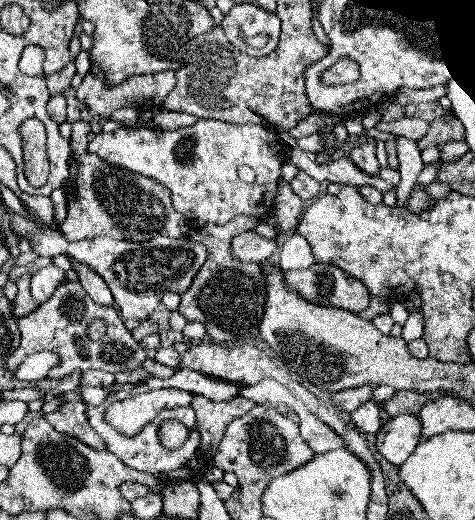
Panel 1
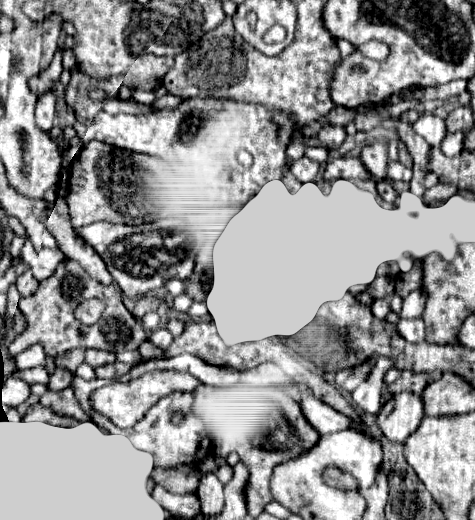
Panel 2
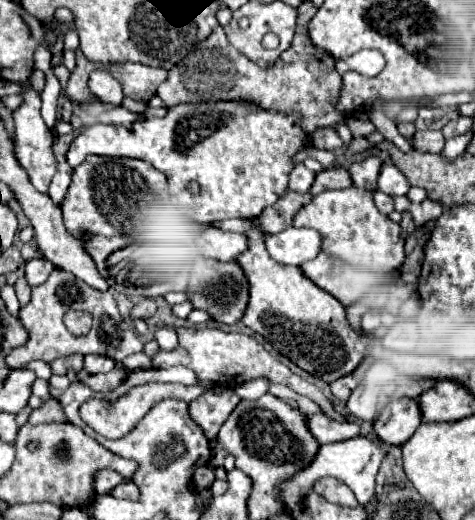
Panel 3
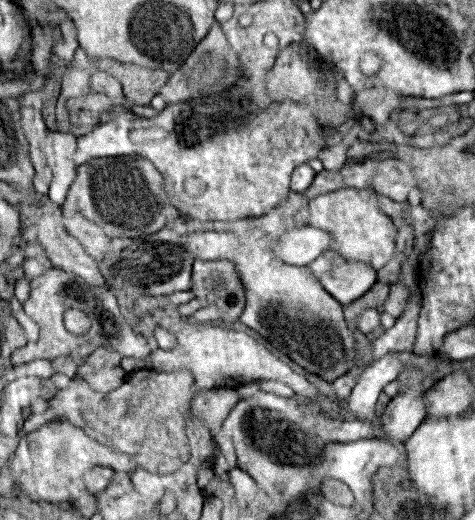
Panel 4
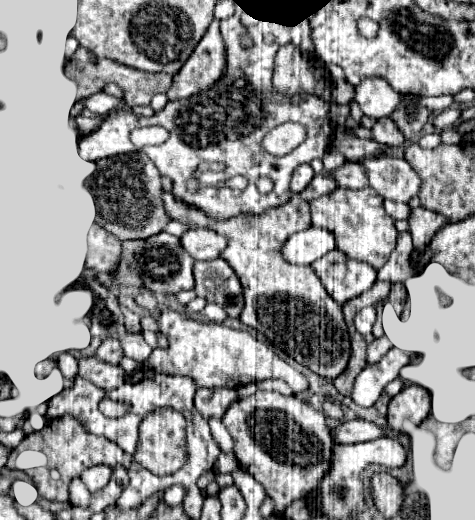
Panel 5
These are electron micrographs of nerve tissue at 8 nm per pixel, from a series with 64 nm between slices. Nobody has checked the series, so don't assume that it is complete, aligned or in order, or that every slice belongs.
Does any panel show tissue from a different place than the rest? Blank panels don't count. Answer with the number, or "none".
none

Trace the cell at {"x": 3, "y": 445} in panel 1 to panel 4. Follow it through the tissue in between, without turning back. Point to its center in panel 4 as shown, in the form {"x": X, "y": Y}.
{"x": 6, "y": 421}

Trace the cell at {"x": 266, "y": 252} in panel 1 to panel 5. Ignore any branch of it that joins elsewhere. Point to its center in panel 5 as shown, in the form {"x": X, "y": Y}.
{"x": 205, "y": 245}

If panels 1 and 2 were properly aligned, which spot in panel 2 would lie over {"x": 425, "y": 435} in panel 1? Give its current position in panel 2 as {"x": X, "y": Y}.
{"x": 424, "y": 418}

